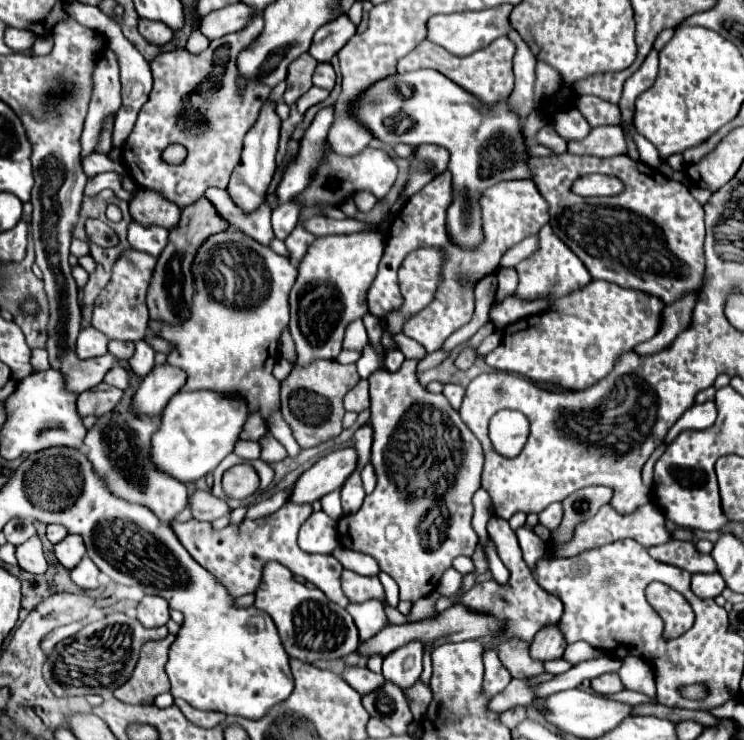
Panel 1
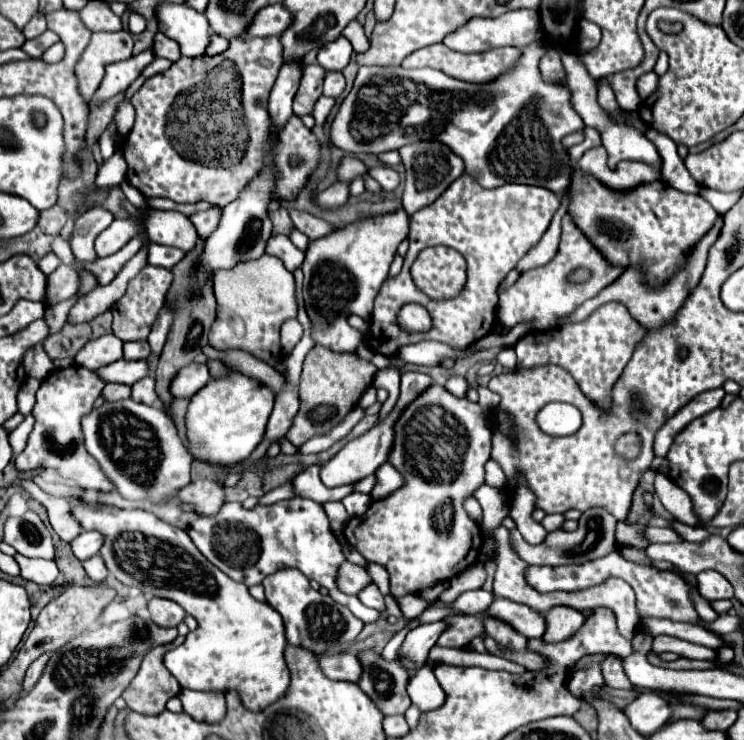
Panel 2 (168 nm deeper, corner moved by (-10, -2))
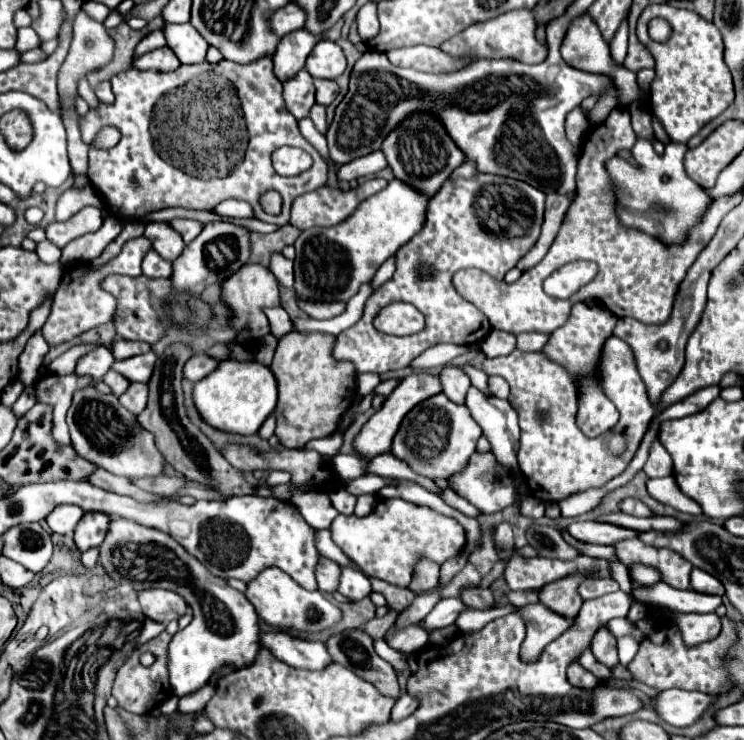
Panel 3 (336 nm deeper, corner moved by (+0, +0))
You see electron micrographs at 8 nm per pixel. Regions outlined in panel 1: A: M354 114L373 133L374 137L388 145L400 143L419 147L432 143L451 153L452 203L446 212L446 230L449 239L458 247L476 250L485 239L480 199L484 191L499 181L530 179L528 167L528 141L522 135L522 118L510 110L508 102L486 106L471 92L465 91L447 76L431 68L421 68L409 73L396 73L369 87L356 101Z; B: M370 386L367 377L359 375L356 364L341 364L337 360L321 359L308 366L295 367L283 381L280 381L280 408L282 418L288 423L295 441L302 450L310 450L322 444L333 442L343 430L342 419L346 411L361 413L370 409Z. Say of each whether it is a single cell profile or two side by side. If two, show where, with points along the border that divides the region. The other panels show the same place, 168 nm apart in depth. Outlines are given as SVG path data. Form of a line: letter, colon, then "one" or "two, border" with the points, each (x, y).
A: one
B: two, border (362, 378), (344, 395), (343, 407), (346, 410)

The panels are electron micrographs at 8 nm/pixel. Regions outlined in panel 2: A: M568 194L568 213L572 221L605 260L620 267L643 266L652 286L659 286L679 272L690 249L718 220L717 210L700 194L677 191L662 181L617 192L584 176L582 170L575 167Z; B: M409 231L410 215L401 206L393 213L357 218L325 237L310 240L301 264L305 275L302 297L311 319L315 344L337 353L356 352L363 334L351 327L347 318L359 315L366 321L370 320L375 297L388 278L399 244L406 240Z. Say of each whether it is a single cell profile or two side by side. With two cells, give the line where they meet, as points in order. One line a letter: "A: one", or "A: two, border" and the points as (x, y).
A: one
B: one

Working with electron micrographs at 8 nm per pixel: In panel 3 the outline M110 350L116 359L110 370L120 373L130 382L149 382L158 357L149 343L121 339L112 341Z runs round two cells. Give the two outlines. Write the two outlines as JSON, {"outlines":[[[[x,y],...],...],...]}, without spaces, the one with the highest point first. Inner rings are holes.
{"outlines":[[[[121,339],[119,341],[112,341],[110,350],[113,352],[114,359],[120,360],[129,359],[129,357],[133,357],[135,355],[145,354],[151,350],[151,346],[149,343],[145,343],[143,341]]],[[[149,350],[145,354],[135,355],[129,359],[116,360],[110,370],[120,373],[130,382],[148,383],[157,357],[154,351]]]]}

